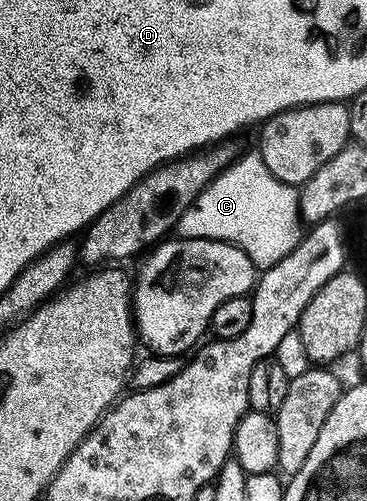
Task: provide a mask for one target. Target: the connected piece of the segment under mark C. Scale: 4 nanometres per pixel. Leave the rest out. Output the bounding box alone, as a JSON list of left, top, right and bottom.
[176,152,303,270]

